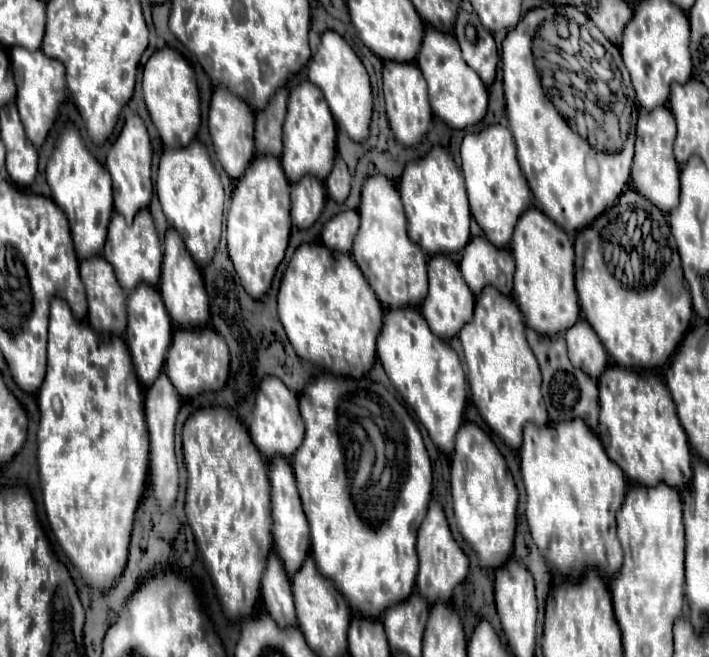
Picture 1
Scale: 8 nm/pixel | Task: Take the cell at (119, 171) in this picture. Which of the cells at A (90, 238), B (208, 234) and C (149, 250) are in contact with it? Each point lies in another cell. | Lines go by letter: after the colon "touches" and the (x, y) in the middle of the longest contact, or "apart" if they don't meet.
A: touches (111, 186)
B: touches (153, 182)
C: touches (124, 218)

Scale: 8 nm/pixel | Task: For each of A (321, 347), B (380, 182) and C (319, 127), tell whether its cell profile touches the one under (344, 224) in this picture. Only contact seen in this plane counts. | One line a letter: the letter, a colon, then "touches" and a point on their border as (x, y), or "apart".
A: touches (332, 250)
B: touches (357, 231)
C: apart

